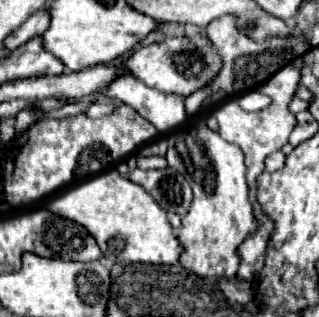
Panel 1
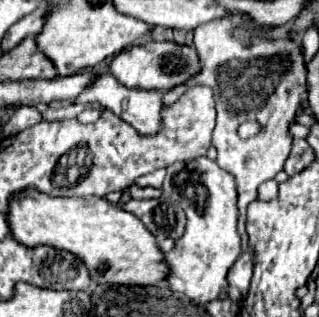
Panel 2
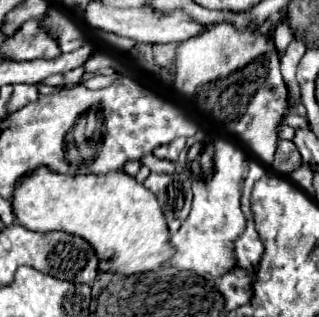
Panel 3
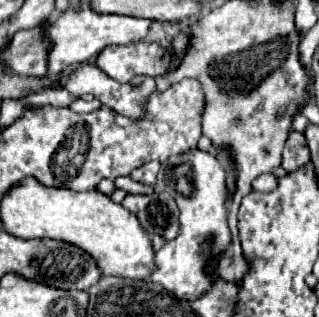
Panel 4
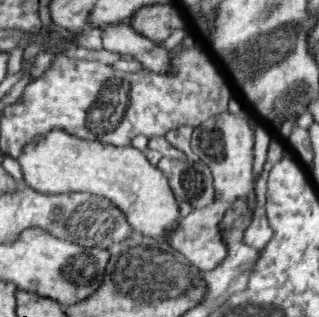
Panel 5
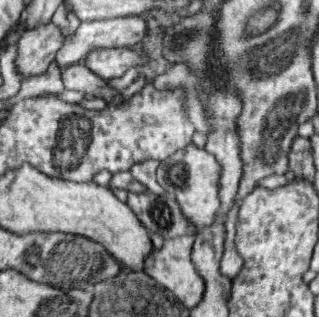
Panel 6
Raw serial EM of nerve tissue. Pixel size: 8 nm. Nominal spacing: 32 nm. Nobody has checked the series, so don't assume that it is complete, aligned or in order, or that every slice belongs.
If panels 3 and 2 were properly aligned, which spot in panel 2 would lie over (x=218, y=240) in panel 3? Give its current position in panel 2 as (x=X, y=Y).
(x=211, y=265)

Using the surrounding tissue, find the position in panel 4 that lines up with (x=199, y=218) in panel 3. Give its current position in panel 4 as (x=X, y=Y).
(x=187, y=236)

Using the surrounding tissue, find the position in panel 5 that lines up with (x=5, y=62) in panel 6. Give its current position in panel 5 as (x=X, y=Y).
(x=44, y=7)

